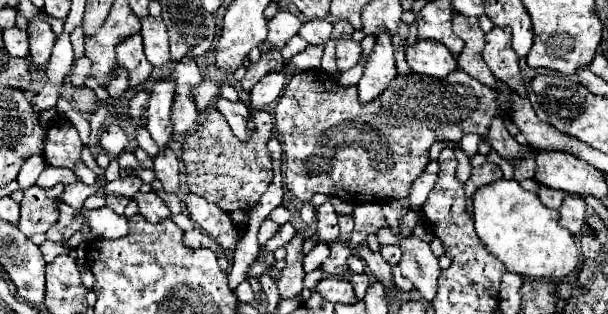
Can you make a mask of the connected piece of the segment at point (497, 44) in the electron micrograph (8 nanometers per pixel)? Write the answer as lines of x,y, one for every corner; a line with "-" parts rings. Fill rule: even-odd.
494,27
486,33
484,45
484,61
488,63
494,77
514,89
520,97
526,97
526,85
520,75
518,55
510,47
510,29
508,27

